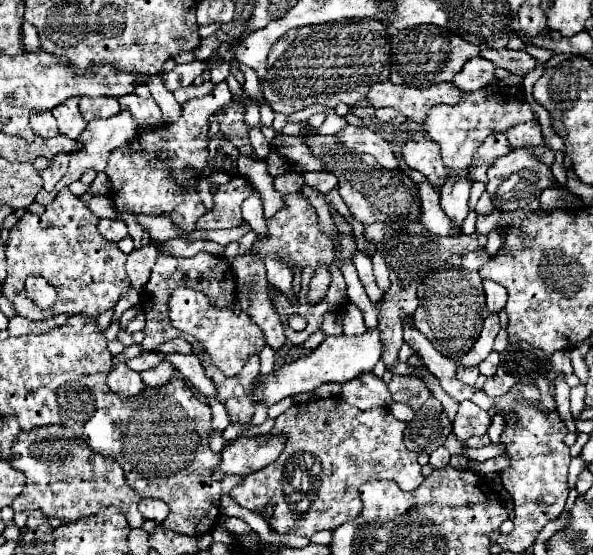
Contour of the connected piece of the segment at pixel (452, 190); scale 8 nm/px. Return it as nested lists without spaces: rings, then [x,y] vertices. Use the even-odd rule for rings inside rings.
[[[496,80],[494,84],[468,92],[462,96],[462,100],[456,106],[434,106],[428,112],[428,118],[424,122],[424,128],[428,130],[430,138],[438,142],[442,150],[442,160],[444,166],[448,168],[448,182],[440,190],[440,200],[442,200],[442,210],[452,218],[458,220],[458,224],[464,222],[468,214],[468,196],[472,188],[472,180],[468,178],[468,168],[472,164],[472,158],[476,150],[482,146],[484,138],[488,134],[500,132],[506,133],[510,126],[518,122],[528,122],[536,120],[532,108],[524,100],[524,94],[518,86],[510,86],[506,80]]]

